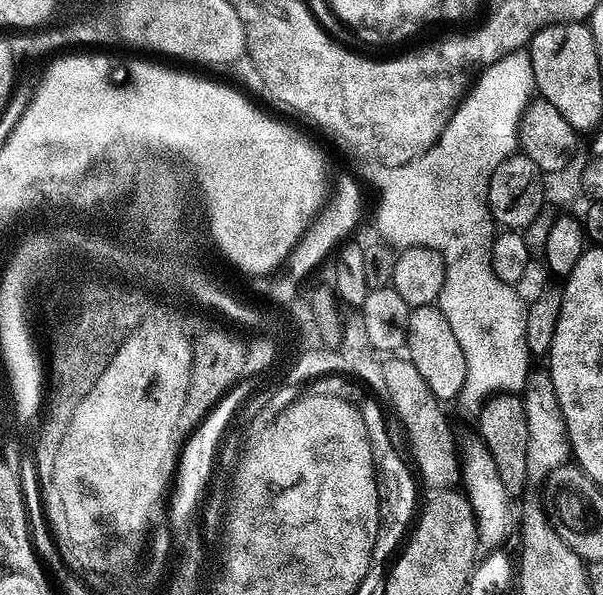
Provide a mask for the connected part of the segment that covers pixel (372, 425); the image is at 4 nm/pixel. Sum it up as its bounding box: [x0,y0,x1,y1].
[360,396,420,566]

